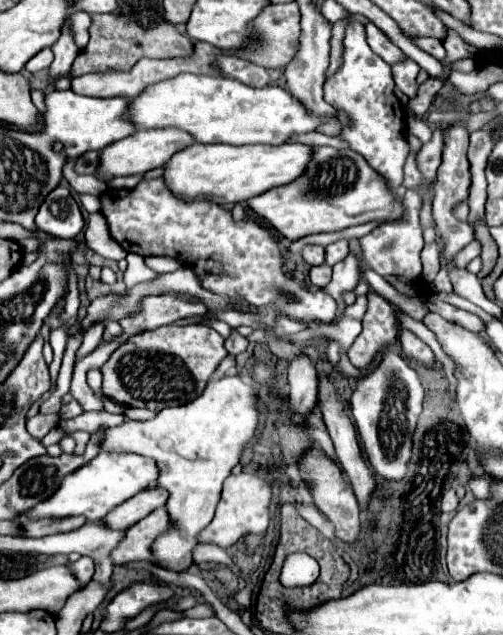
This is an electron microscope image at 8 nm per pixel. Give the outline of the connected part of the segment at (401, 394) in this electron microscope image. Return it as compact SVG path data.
M389 348L377 368L357 378L357 388L351 398L355 426L369 464L383 480L399 480L405 476L411 458L413 432L421 414L421 404L423 388L419 376L397 350Z

